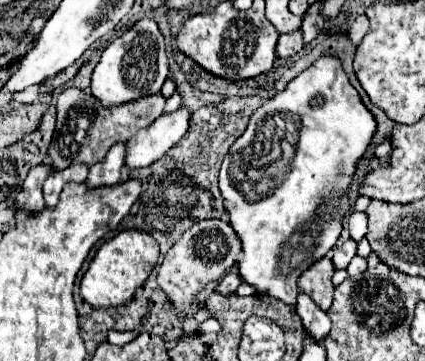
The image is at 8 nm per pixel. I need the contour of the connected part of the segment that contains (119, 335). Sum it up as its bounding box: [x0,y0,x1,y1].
[107,331,139,345]

